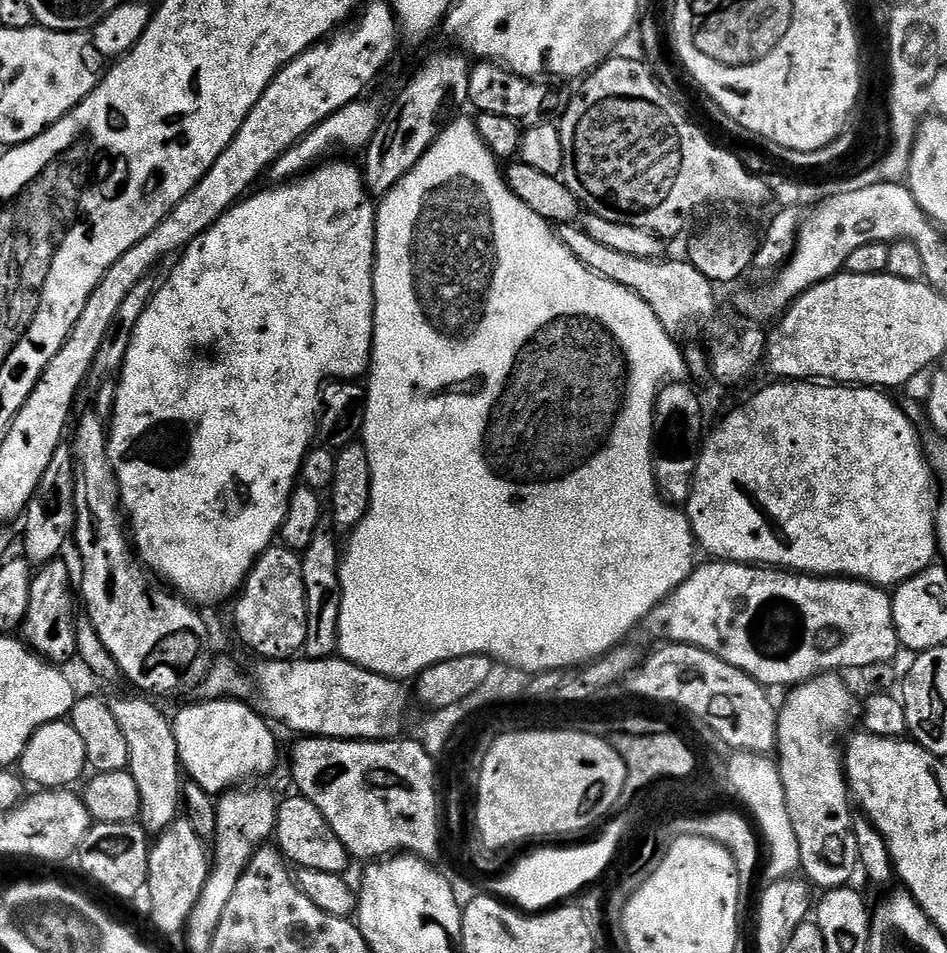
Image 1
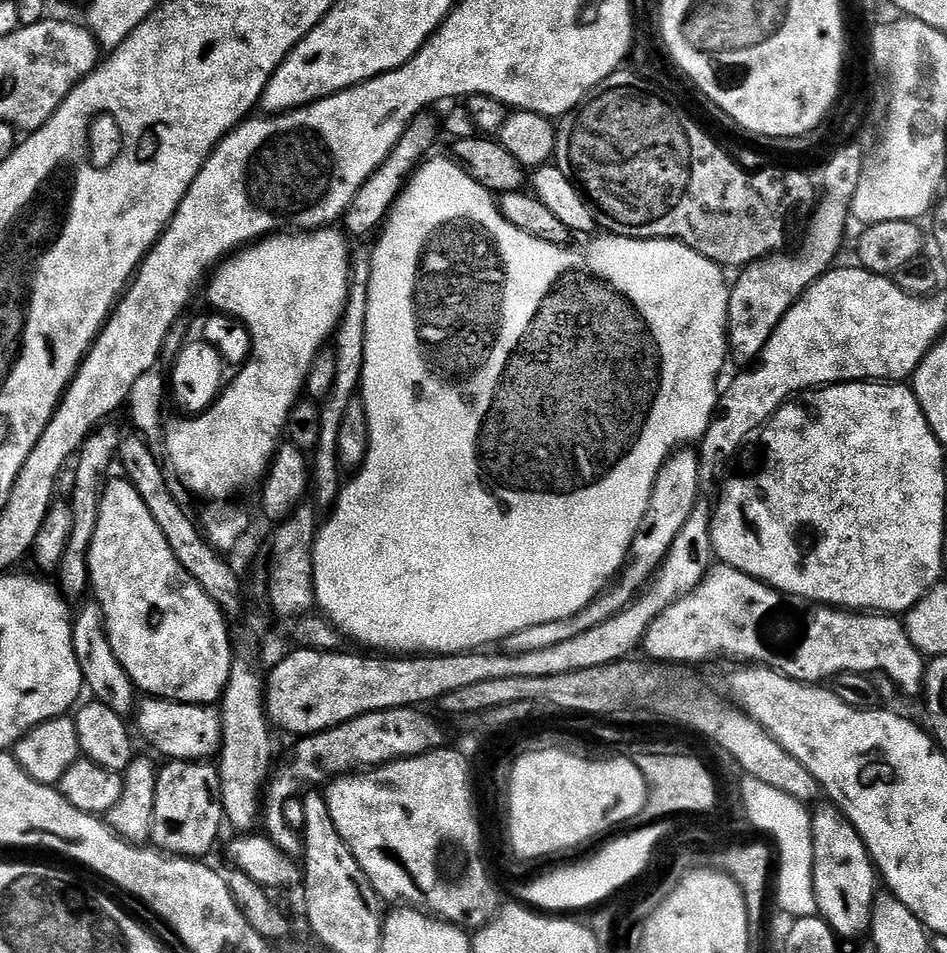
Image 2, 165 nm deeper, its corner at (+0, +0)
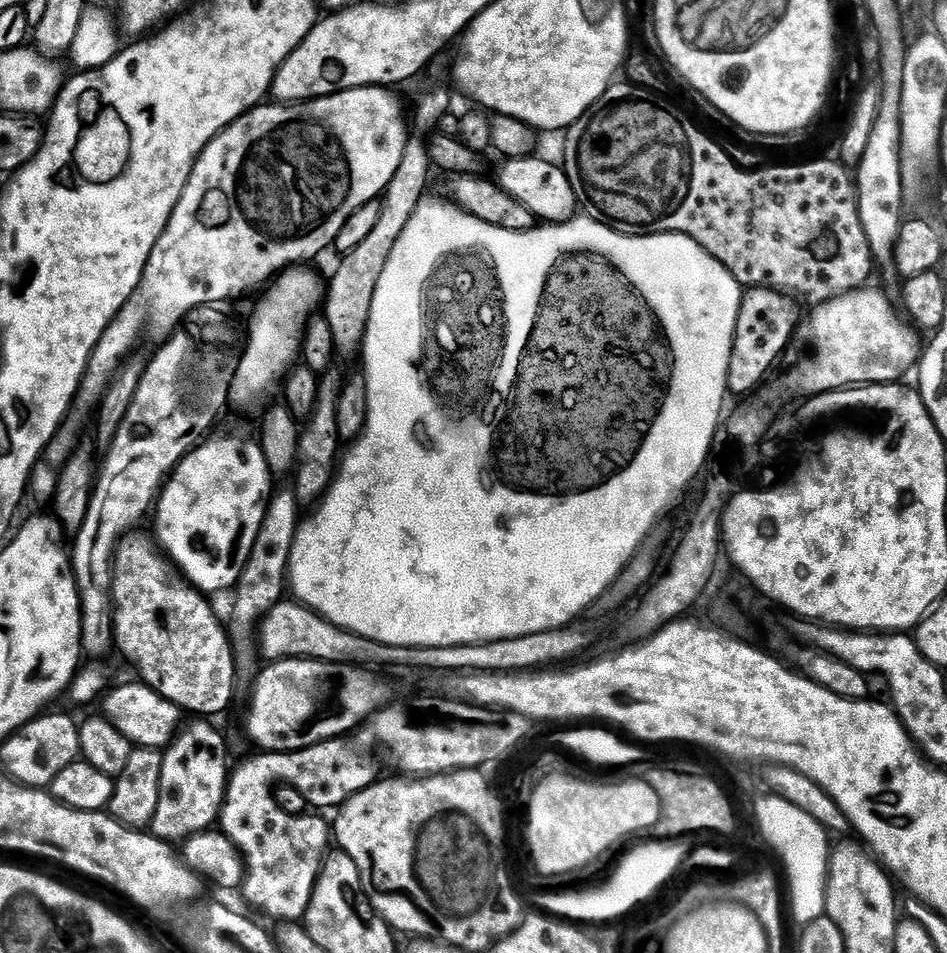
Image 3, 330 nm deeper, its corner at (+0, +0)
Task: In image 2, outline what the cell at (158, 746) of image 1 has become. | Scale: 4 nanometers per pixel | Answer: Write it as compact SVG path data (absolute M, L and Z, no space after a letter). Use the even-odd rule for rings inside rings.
M89 602L80 613L75 613L72 621L72 641L74 642L74 658L78 658L78 666L82 670L84 688L92 691L99 703L110 706L119 716L127 717L128 711L137 703L138 689L129 678L124 667L118 662L114 650L110 646L110 638L104 629L104 615L100 606Z

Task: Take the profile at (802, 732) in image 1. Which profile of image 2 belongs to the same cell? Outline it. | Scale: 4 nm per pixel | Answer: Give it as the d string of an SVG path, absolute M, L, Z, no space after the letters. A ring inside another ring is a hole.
M835 806L811 813L814 846L814 894L816 910L836 932L837 937L860 936L872 927L872 903L878 891L878 873L872 855L858 830Z

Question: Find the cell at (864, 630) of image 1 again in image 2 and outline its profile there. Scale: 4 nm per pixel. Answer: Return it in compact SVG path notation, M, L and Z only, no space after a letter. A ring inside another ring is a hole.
M713 563L712 569L678 602L674 602L650 626L644 636L642 652L652 662L664 666L696 666L699 660L716 660L725 656L728 660L741 660L744 666L759 666L772 672L799 680L801 684L819 685L845 674L865 674L885 671L893 679L904 696L921 695L926 671L925 657L910 642L903 623L892 614L869 614L841 610L831 606L813 606L801 596L787 596L784 592L755 580L742 570L734 570L728 564Z

